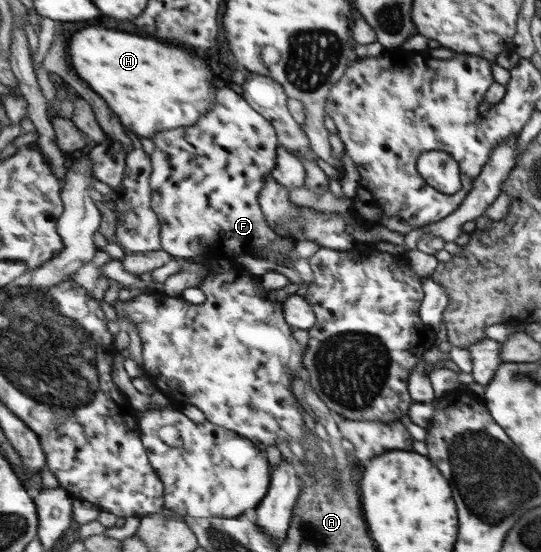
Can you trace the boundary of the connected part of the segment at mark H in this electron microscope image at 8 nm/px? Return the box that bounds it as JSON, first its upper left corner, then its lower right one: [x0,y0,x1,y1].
[67,25,212,139]

